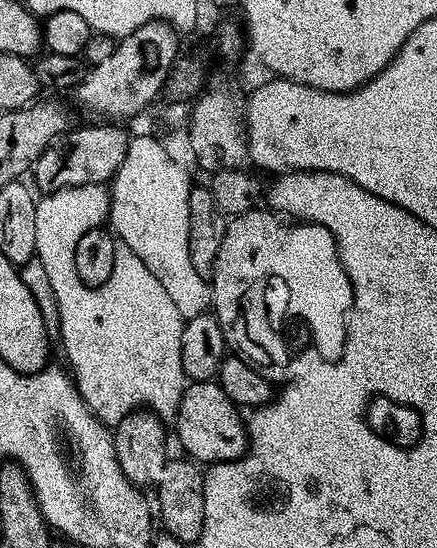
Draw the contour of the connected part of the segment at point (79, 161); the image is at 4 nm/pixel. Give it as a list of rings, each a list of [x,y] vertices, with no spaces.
[[[114,123],[98,124],[102,125],[71,128],[43,151],[32,170],[32,178],[42,188],[43,194],[55,193],[68,187],[106,185],[113,182],[120,163],[124,163],[126,158],[131,134],[125,133],[122,127]]]

